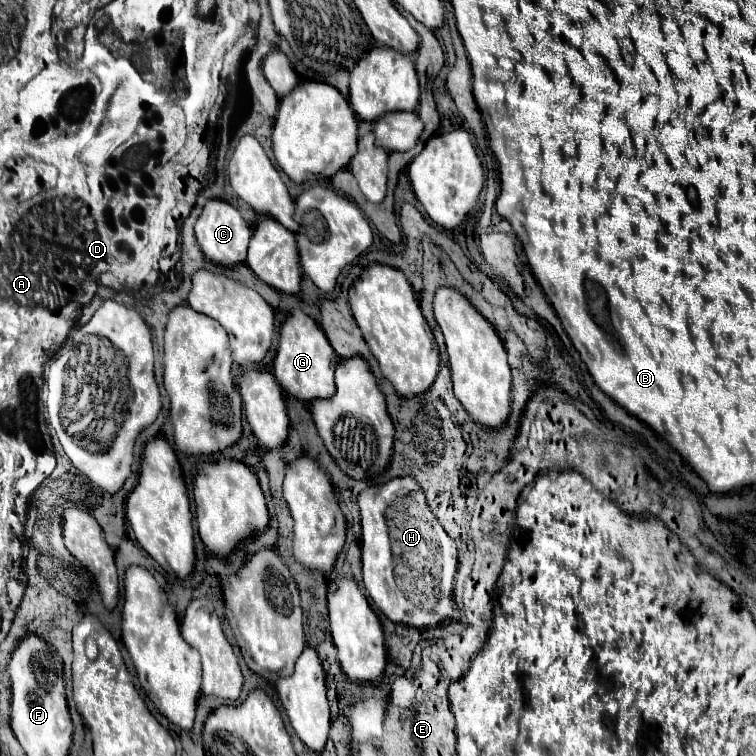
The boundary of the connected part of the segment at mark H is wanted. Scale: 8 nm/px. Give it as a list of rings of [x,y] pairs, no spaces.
[[[402,476],[360,492],[362,572],[364,586],[374,604],[392,622],[430,628],[450,618],[460,618],[452,596],[458,552],[454,540],[428,508],[422,488],[416,484],[414,478]]]

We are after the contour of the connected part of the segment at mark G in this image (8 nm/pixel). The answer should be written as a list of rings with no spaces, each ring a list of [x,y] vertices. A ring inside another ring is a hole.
[[[300,308],[292,310],[292,314],[284,320],[280,328],[278,352],[274,360],[274,376],[282,384],[282,388],[302,402],[310,402],[312,398],[330,398],[330,394],[334,394],[336,364],[338,354],[332,350],[320,326]]]

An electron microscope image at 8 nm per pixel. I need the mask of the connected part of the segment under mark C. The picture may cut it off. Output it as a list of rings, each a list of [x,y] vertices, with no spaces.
[[[216,198],[208,200],[194,230],[196,230],[198,244],[208,260],[222,264],[222,266],[234,266],[234,264],[246,260],[252,228],[248,222],[244,222],[240,212],[232,204],[228,204],[224,200],[216,200]]]

